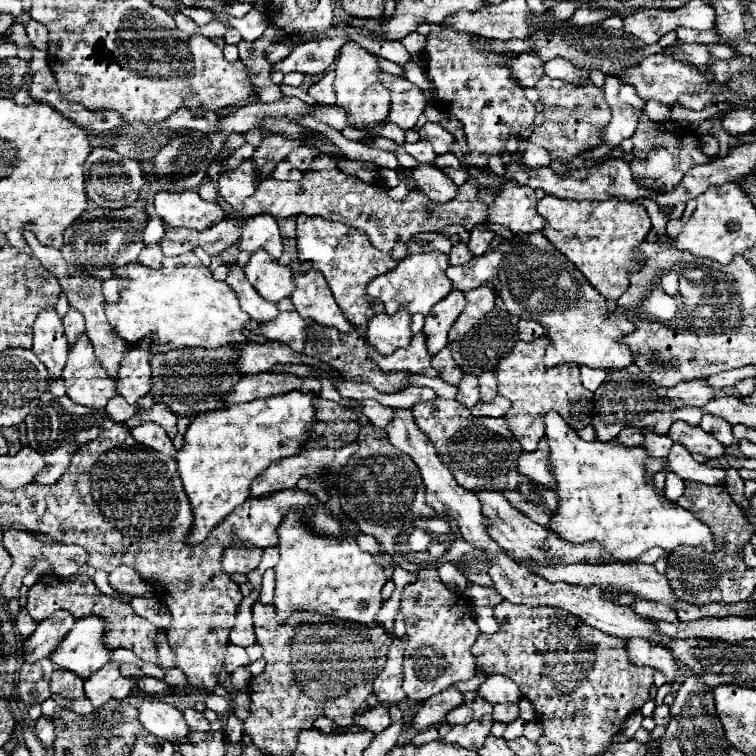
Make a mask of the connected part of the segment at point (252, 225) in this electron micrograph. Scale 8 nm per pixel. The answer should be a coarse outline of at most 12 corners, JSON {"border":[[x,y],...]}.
{"border":[[249,216],[241,226],[247,252],[265,248],[273,260],[283,240],[273,216]]}

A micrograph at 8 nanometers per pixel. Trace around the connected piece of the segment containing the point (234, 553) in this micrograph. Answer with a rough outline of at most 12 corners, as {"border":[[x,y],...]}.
{"border":[[231,546],[223,572],[249,574],[259,566],[263,550]]}

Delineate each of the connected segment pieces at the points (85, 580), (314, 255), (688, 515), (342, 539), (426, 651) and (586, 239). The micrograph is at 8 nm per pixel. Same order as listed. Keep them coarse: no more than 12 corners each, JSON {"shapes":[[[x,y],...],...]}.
{"shapes":[[[43,576],[27,592],[41,622],[55,610],[107,620],[107,646],[157,662],[157,626],[89,576]],[[299,214],[301,264],[325,276],[351,324],[383,312],[367,282],[397,260],[365,232]],[[545,414],[559,506],[549,528],[621,562],[715,552],[655,488],[647,448],[585,442]],[[299,512],[279,526],[277,622],[293,610],[379,626],[387,582],[359,550],[343,536],[315,536]],[[437,568],[405,586],[403,690],[477,674],[473,606]],[[545,196],[547,240],[615,310],[647,210]]]}

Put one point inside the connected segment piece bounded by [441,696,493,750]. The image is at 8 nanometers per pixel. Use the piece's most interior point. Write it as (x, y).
(472, 736)

